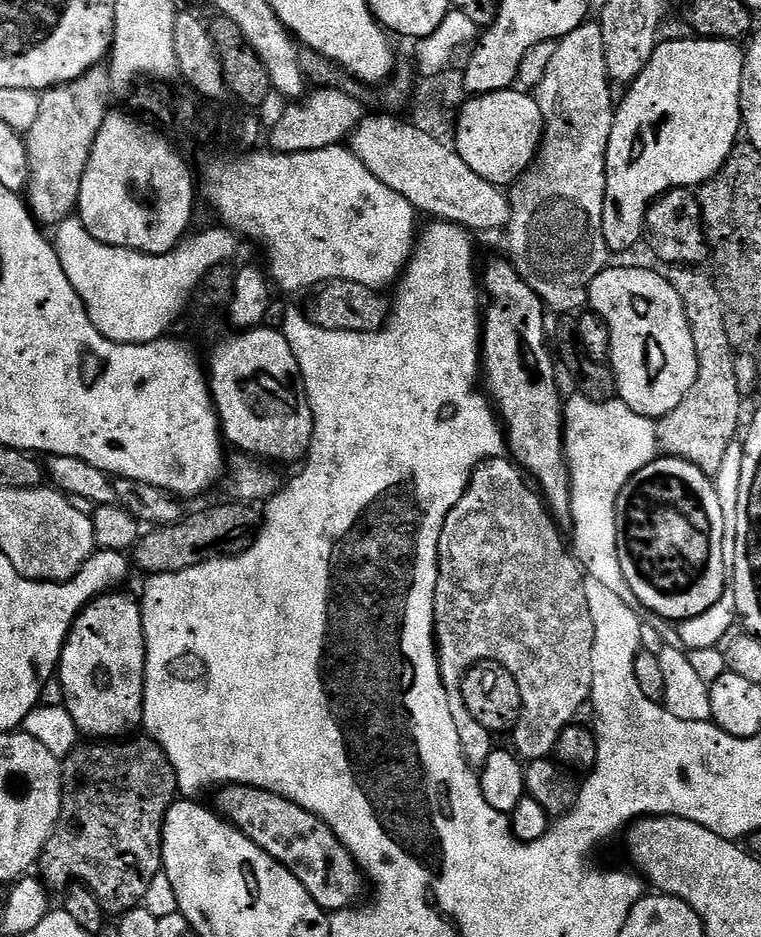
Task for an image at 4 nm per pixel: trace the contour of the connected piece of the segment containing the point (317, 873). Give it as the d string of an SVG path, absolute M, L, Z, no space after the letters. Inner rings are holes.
M227 784L216 794L215 811L246 834L254 846L266 850L270 858L286 866L286 870L290 870L290 874L306 886L310 898L314 898L314 902L318 902L325 912L340 912L361 903L360 895L364 892L364 884L366 888L366 877L350 850L346 850L344 843L334 834L334 830L330 830L330 826L326 826L326 822L322 822L322 818L258 786Z

